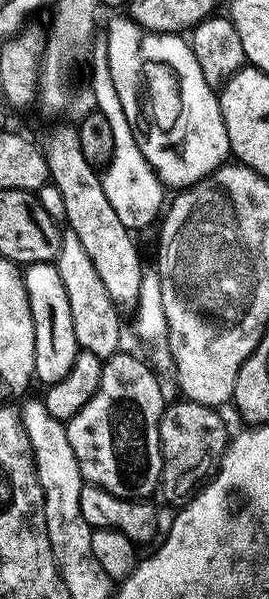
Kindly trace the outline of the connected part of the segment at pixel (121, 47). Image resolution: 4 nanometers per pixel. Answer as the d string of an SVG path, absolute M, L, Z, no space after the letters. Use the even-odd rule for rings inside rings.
M124 18L115 20L108 26L105 43L109 70L113 74L114 85L117 86L117 98L121 98L125 118L129 118L133 138L137 138L141 154L145 154L149 166L168 189L190 188L228 163L231 147L219 97L216 89L205 82L205 74L201 74L201 66L197 66L197 58L191 45L182 35L174 32L148 32L134 20Z

